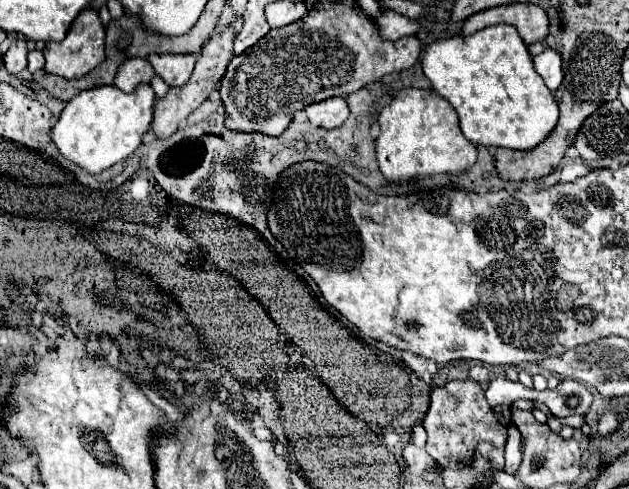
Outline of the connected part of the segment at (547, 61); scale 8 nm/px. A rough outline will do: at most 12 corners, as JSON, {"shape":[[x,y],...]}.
{"shape":[[545,49],[533,57],[535,71],[555,91],[563,81],[561,55]]}

